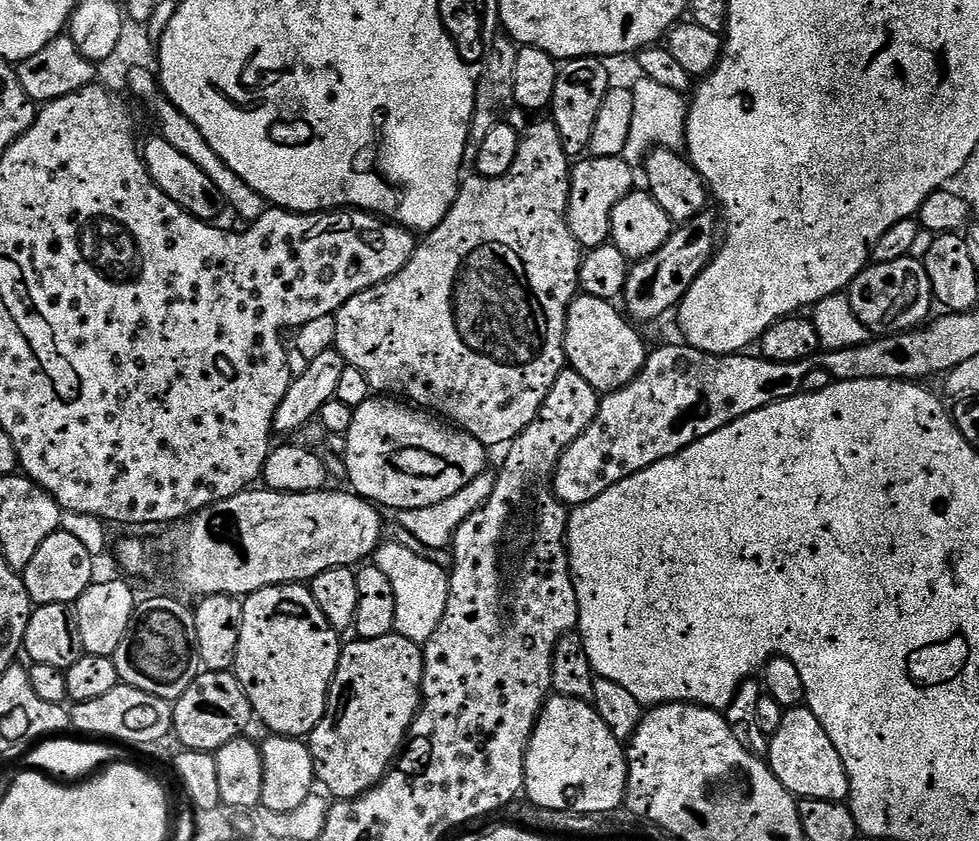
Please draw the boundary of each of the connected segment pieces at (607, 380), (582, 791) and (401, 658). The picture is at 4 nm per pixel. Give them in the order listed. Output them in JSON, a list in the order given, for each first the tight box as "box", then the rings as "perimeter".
[{"box":[564,295,649,394],"perimeter":[[[577,295],[568,308],[564,331],[567,367],[582,374],[601,394],[619,392],[636,378],[648,361],[649,349],[644,348],[643,338],[632,327],[633,321],[613,301]]]},{"box":[523,695,628,816],"perimeter":[[[549,695],[544,702],[536,729],[526,750],[524,763],[523,795],[532,803],[546,810],[577,812],[580,816],[590,814],[612,814],[616,807],[623,805],[628,791],[628,757],[625,745],[598,718],[596,709],[587,700],[575,700],[565,696]]]},{"box":[306,634,424,800],"perimeter":[[[395,634],[383,636],[382,638],[370,638],[369,640],[356,638],[353,641],[353,644],[345,643],[341,647],[340,661],[332,679],[332,688],[328,692],[328,709],[324,712],[322,722],[318,722],[318,726],[306,740],[308,749],[311,751],[312,761],[315,764],[316,780],[319,783],[322,782],[327,788],[325,791],[336,800],[354,800],[359,796],[363,796],[376,787],[384,776],[387,775],[391,764],[396,757],[399,757],[402,749],[405,747],[408,731],[411,730],[412,724],[416,720],[416,714],[420,710],[422,689],[424,687],[424,649],[421,645],[410,642],[410,638]]]}]

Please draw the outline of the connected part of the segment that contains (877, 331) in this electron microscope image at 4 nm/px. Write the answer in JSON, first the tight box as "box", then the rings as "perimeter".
{"box":[846,256,934,337],"perimeter":[[[911,256],[898,258],[898,262],[869,263],[864,271],[852,279],[846,293],[854,314],[877,337],[910,332],[921,327],[933,315],[934,297],[924,261],[915,260]]]}

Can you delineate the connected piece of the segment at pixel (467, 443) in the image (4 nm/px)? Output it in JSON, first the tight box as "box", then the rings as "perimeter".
{"box":[344,396,488,512],"perimeter":[[[370,396],[362,406],[353,409],[350,430],[344,437],[344,443],[344,464],[350,480],[349,487],[369,503],[386,510],[392,508],[394,512],[437,505],[453,497],[488,468],[487,447],[468,432],[461,432],[441,419],[389,396]]]}

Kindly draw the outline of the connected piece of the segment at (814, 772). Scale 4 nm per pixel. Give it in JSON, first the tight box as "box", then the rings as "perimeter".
{"box":[766,706,850,804],"perimeter":[[[806,706],[785,711],[778,730],[768,741],[766,759],[778,782],[782,782],[782,786],[800,800],[842,804],[849,799],[850,782],[846,766],[842,766],[842,758],[838,750],[834,750],[830,734],[822,730],[822,722],[818,722],[816,715]]]}

